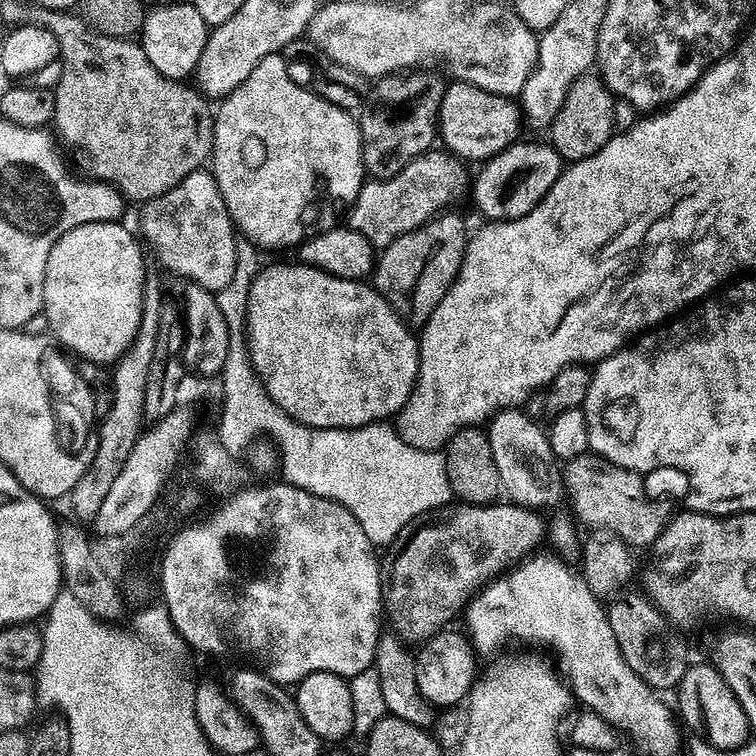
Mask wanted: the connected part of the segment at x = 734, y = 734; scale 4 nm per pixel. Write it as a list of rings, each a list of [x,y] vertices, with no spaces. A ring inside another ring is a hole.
[[[709,662],[696,664],[689,663],[686,674],[682,674],[680,683],[674,689],[676,695],[675,707],[680,707],[679,715],[684,715],[683,723],[689,724],[692,728],[700,728],[704,724],[703,735],[709,744],[715,748],[728,750],[737,748],[743,744],[749,743],[750,729],[748,719],[746,718],[746,710],[742,710],[742,706],[738,702],[738,698],[734,698],[734,690],[730,690],[730,686],[726,686],[726,682],[722,678],[722,674]]]

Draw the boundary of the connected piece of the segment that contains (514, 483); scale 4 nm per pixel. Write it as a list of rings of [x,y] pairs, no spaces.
[[[519,407],[502,408],[487,421],[486,431],[503,495],[524,508],[545,510],[558,500],[562,490],[558,479],[558,461],[550,450],[548,433],[539,428]]]

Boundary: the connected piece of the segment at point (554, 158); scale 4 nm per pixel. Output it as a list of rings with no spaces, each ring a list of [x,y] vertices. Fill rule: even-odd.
[[[513,142],[498,154],[494,154],[489,160],[479,165],[480,173],[475,173],[470,184],[470,196],[476,203],[476,208],[488,222],[497,220],[517,220],[534,206],[554,186],[554,182],[560,177],[562,161],[560,156],[552,149],[551,143],[544,144],[520,144]]]

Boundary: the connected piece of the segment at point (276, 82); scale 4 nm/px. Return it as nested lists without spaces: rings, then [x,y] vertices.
[[[283,55],[262,58],[250,70],[246,82],[219,101],[220,108],[218,104],[212,121],[212,177],[237,233],[261,250],[295,249],[304,241],[337,227],[366,182],[357,117],[349,109],[323,100],[311,87],[295,84],[288,71],[290,65]]]

